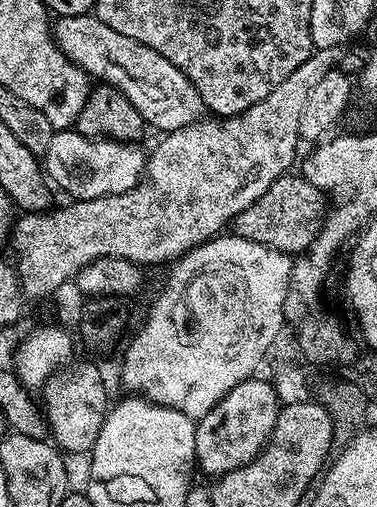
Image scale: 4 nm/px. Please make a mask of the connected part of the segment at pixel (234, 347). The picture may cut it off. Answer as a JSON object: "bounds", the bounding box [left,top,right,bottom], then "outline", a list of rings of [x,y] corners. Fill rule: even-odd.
{"bounds":[124,233,293,421],"outline":[[[235,233],[221,234],[219,237],[213,237],[198,244],[191,251],[185,251],[179,259],[171,264],[172,273],[160,296],[153,303],[152,309],[148,313],[148,320],[141,325],[140,332],[129,341],[128,348],[124,351],[124,383],[132,390],[129,392],[139,393],[143,398],[151,399],[154,403],[161,403],[163,407],[178,409],[189,415],[194,421],[198,421],[206,413],[210,413],[210,409],[214,409],[214,405],[218,405],[218,401],[222,401],[222,397],[226,397],[226,393],[230,393],[230,389],[234,389],[234,385],[251,379],[257,374],[256,366],[263,361],[264,354],[271,349],[272,342],[279,337],[280,330],[284,327],[284,302],[287,301],[288,295],[290,296],[293,262],[293,256],[289,252],[268,247],[265,243],[255,243],[253,240],[244,239]]]}

